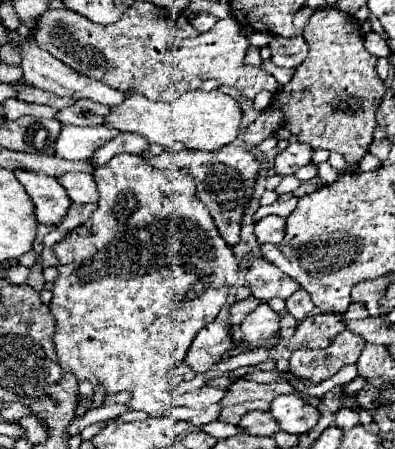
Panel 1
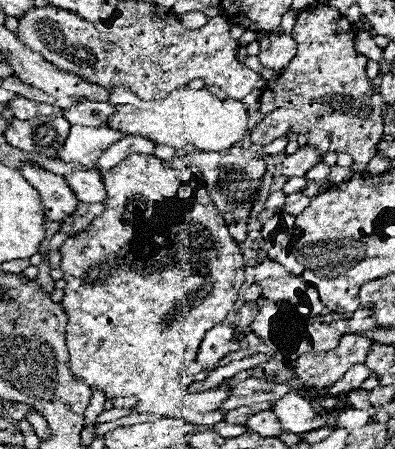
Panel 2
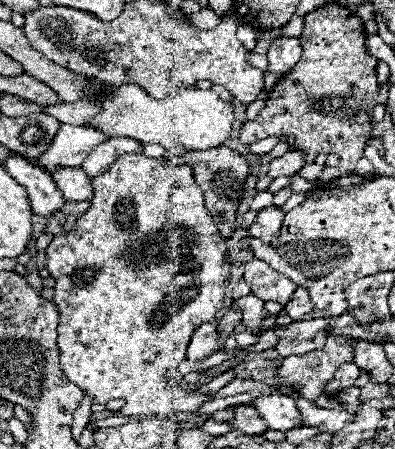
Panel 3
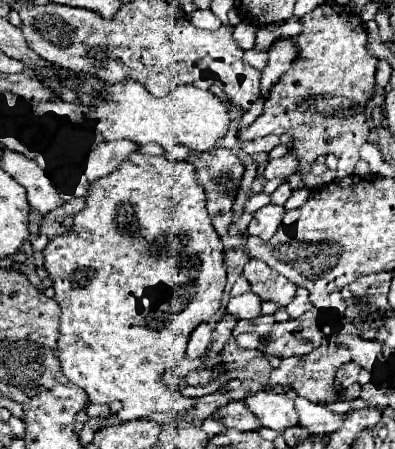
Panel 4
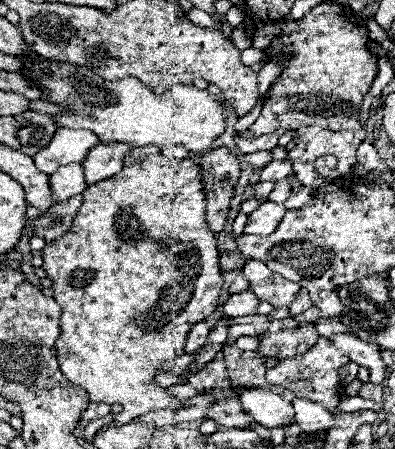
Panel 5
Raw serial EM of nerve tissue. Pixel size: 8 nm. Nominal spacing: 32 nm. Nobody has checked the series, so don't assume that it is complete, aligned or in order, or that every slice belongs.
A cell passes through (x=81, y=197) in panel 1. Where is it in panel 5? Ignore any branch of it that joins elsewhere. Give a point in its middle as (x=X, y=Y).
(x=68, y=181)

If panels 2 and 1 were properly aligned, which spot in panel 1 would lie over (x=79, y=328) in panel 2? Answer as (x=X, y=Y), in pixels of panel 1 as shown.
(x=69, y=327)

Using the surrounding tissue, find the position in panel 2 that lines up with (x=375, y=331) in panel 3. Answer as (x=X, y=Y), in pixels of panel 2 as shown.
(x=385, y=332)

